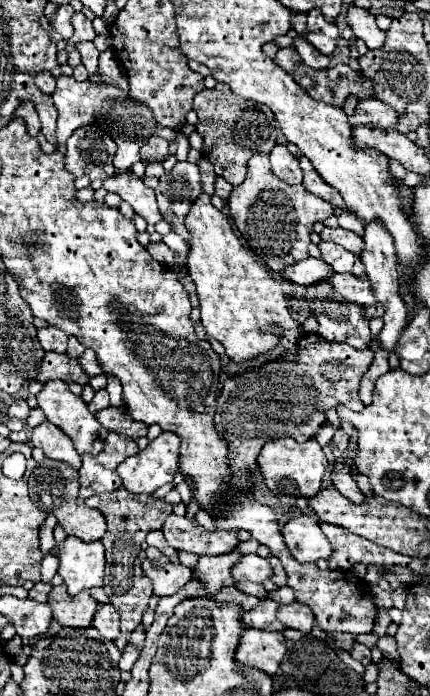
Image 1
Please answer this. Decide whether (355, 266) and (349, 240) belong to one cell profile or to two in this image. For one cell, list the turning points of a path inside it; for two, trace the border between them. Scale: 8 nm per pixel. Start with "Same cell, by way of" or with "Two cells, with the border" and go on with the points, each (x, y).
Two cells, with the border (322, 241), (335, 242), (336, 244), (343, 246), (346, 250), (352, 252), (352, 254), (360, 255)

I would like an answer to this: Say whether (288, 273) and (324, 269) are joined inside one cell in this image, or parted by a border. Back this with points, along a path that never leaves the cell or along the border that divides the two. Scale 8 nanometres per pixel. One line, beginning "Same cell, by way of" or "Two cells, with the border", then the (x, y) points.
Same cell, by way of (290, 274)

